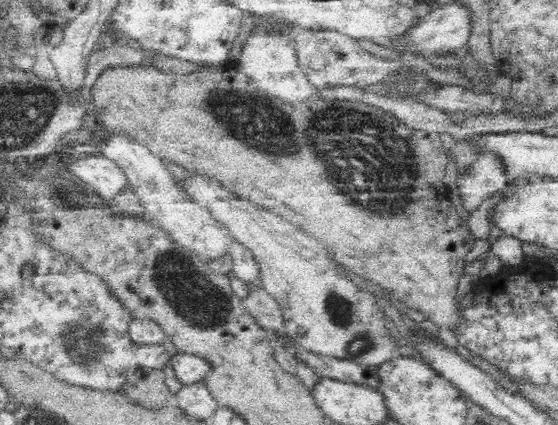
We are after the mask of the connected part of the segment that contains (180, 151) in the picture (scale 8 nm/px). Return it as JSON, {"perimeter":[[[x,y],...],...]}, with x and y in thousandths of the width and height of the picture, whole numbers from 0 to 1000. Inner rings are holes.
{"perimeter":[[[269,151],[194,160],[168,200],[163,231],[172,264],[197,254],[183,285],[190,308],[226,311],[294,379],[373,409],[419,459],[502,504],[566,560],[584,560],[573,569],[588,584],[591,607],[616,626],[624,612],[627,640],[699,682],[720,706],[720,727],[749,729],[763,753],[815,781],[832,741],[828,711],[817,711],[821,664],[853,558],[810,475],[799,494],[774,494],[778,480],[785,485],[778,447],[789,438],[796,447],[797,435],[794,419],[767,428],[760,414],[799,409],[796,353],[789,348],[789,372],[781,372],[785,353],[767,315],[724,294],[686,254],[577,231],[516,242],[470,216],[419,160],[419,151],[376,155],[344,174],[297,174]],[[548,287],[552,325],[538,329],[530,311],[545,306]],[[634,348],[645,348],[638,353],[638,372],[649,362],[645,376],[634,376]],[[649,381],[663,381],[663,405],[634,405]],[[602,433],[634,433],[631,447],[731,456],[738,461],[731,489],[760,489],[763,508],[753,494],[731,494],[692,513],[649,489],[624,456],[602,456]]]}

